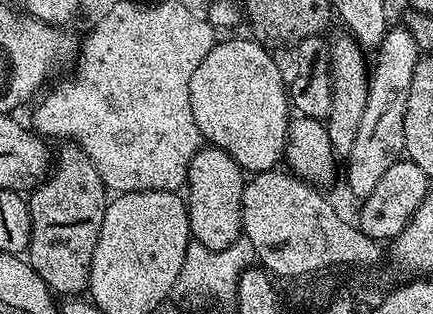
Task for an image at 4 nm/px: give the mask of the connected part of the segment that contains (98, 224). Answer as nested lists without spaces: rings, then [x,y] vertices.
[[[72,142],[60,147],[61,153],[56,153],[49,175],[27,196],[31,214],[27,259],[50,292],[61,298],[77,298],[89,287],[91,258],[103,226],[107,189],[99,178],[99,170],[95,170],[81,147]]]

